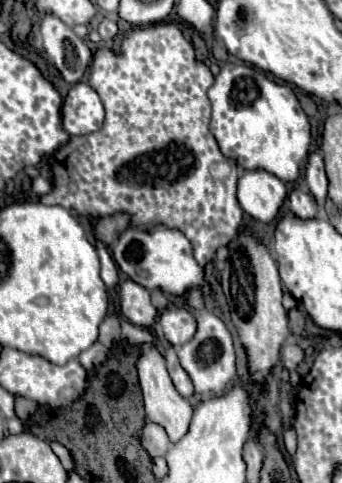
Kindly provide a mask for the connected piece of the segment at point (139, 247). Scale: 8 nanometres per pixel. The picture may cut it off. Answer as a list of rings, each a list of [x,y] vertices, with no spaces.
[[[157,225],[151,233],[145,233],[129,227],[113,245],[113,259],[129,279],[147,289],[161,289],[171,295],[183,295],[187,289],[199,285],[203,287],[203,295],[209,295],[209,285],[205,283],[201,265],[193,257],[191,243],[177,229]]]

